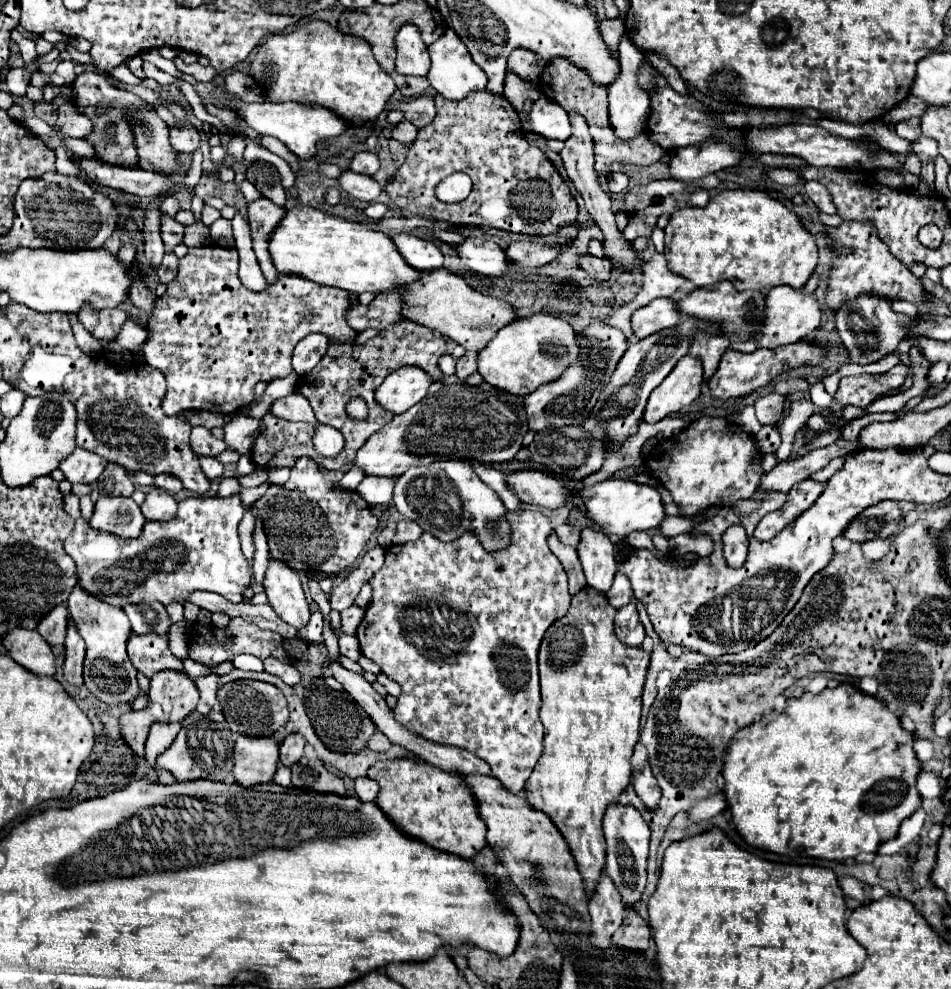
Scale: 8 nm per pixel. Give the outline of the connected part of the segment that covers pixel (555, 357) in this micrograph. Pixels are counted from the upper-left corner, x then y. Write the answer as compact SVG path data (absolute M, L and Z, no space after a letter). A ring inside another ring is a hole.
M536 314L528 318L516 318L488 342L488 346L478 354L478 372L484 382L516 394L526 396L534 392L540 384L556 380L572 362L578 360L576 332L572 326L550 314Z

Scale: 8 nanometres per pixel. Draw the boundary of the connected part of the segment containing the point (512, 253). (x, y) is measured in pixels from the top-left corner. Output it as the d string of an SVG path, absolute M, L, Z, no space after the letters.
M512 242L506 252L510 260L516 260L516 264L520 264L520 268L536 268L536 266L550 264L558 254L562 254L570 246L572 244L548 248L548 246L540 246L534 242Z

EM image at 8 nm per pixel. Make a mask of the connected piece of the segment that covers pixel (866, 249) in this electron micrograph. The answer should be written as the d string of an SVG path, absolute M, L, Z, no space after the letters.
M842 222L842 226L830 228L826 238L832 240L838 246L838 250L842 252L834 260L832 274L830 274L830 286L826 290L826 304L830 308L836 310L846 300L854 300L860 294L874 292L874 294L886 296L890 300L894 300L894 298L908 300L908 302L916 304L922 312L934 310L934 304L922 302L924 288L922 288L920 280L900 260L896 260L888 252L886 244L876 236L874 226L870 222L864 222L864 224L862 222Z

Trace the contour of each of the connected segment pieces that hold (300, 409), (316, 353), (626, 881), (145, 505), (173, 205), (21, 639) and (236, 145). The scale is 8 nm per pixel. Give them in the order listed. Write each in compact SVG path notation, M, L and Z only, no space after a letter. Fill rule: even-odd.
M298 394L276 400L272 404L270 412L278 418L284 418L284 420L302 420L302 422L314 422L316 420L312 408L308 406L308 400L304 396L298 396Z
M308 334L296 348L292 356L292 366L298 376L308 374L324 356L328 348L328 338L322 334Z
M624 804L610 806L606 810L602 826L604 826L606 844L608 844L606 872L608 872L608 876L612 876L612 882L616 884L616 888L620 888L620 896L624 900L624 906L636 908L642 898L644 886L646 886L646 858L648 858L650 828L636 808L624 806Z
M154 488L150 494L146 494L146 500L140 504L140 510L148 522L162 522L172 520L176 514L178 502L168 492Z
M170 192L166 198L164 198L164 202L162 202L162 214L166 214L166 216L176 216L176 212L180 210L180 202L178 202L178 198L176 198L176 194L174 192Z
M14 628L4 636L4 648L10 652L10 656L24 666L28 672L38 676L54 676L54 654L48 646L48 642L36 632L26 628Z
M238 134L236 136L232 136L230 138L230 142L228 142L228 156L232 156L236 162L242 162L244 160L244 148L246 148L246 142L244 142L244 138L240 138Z

